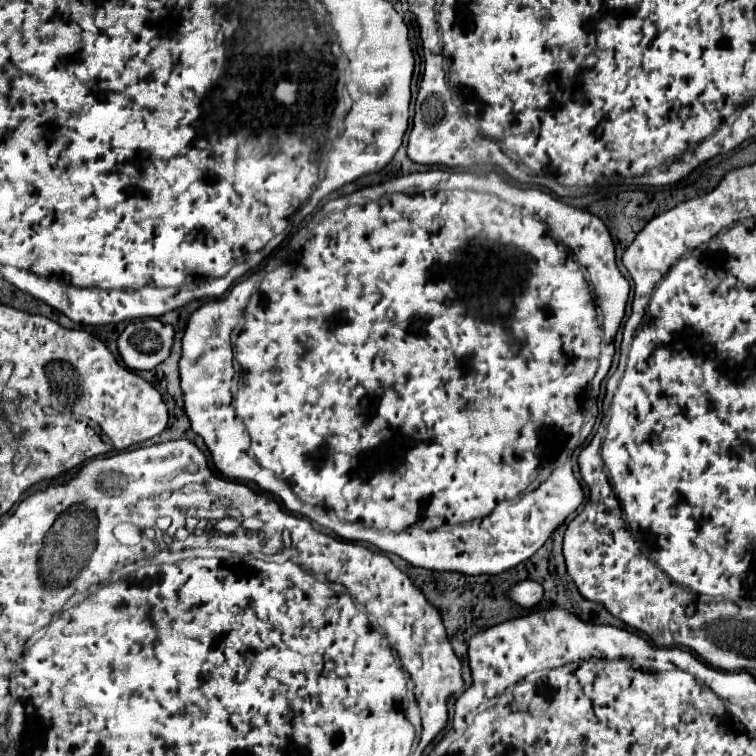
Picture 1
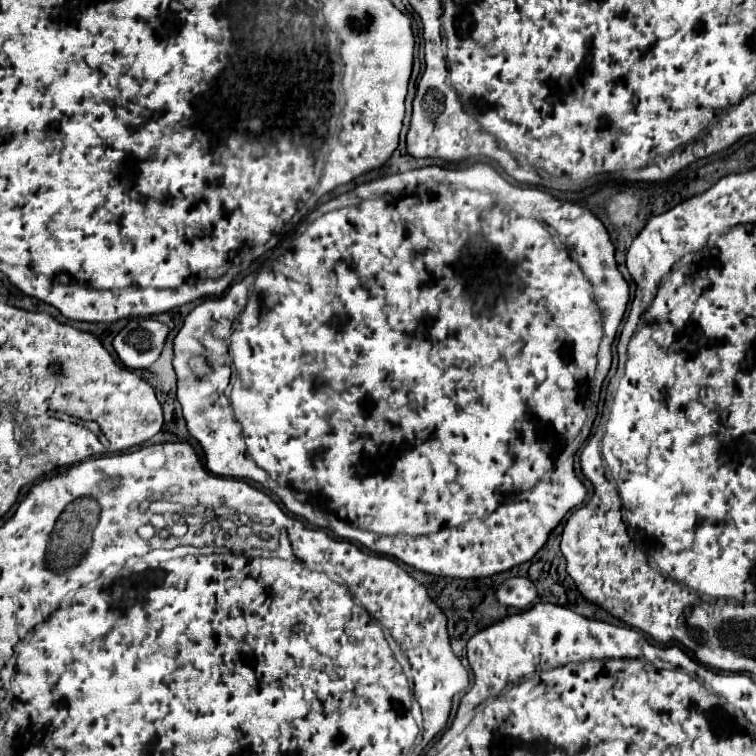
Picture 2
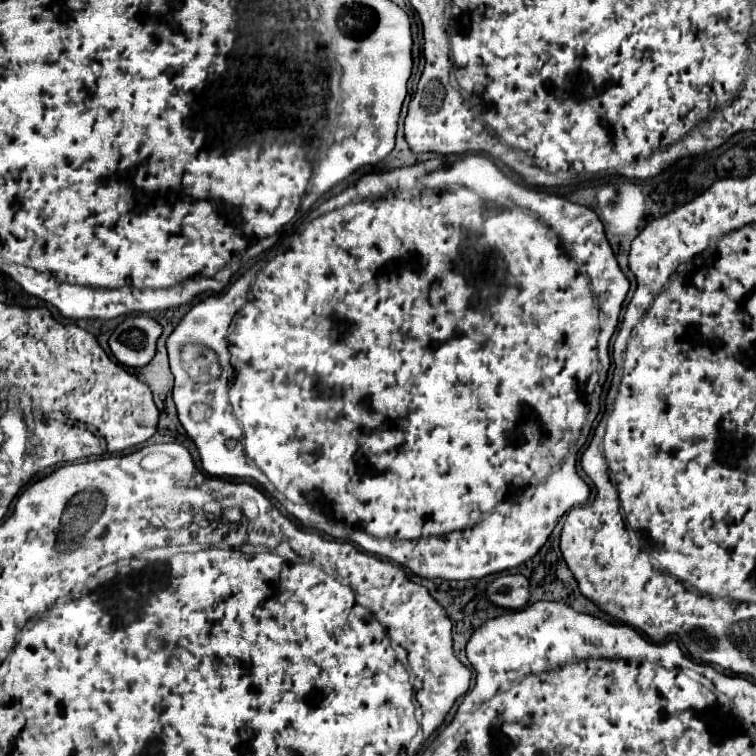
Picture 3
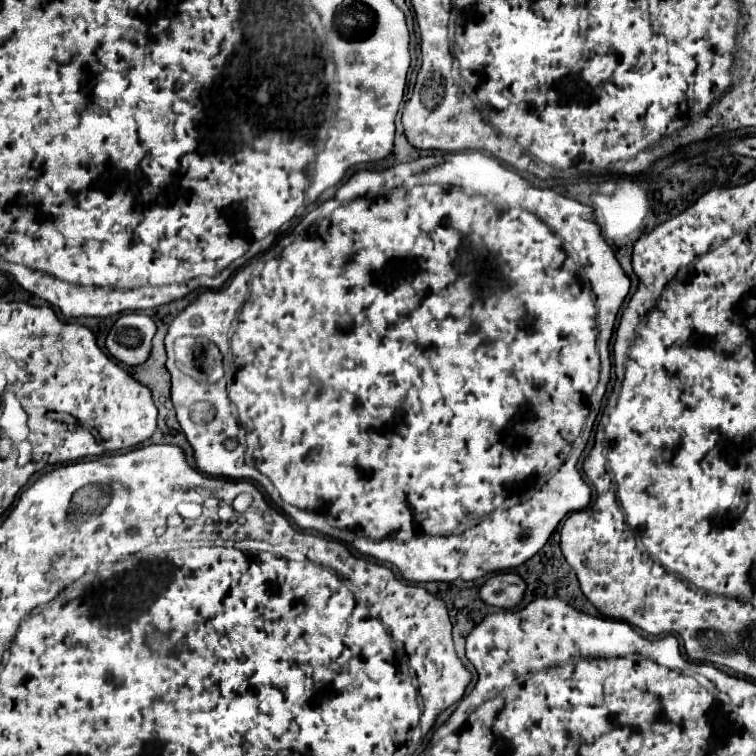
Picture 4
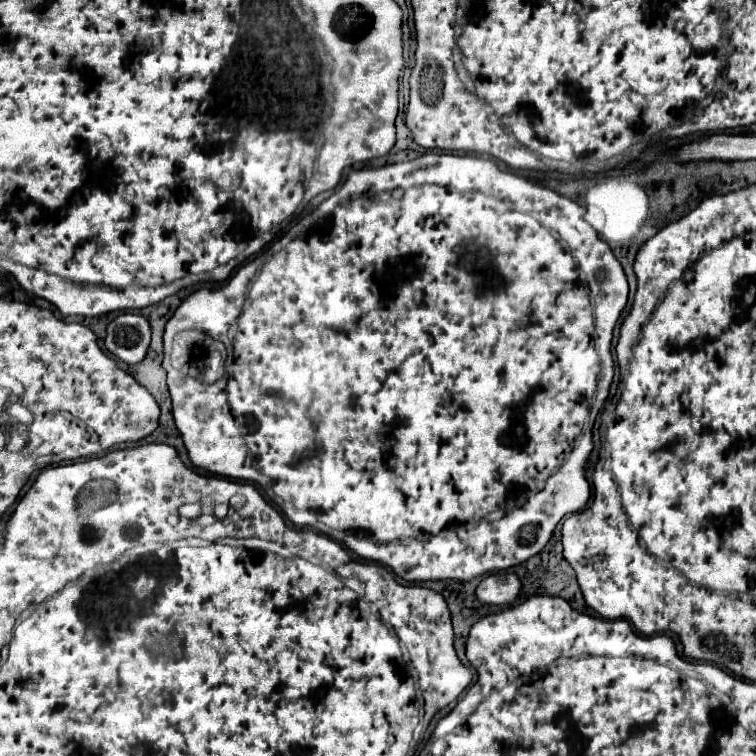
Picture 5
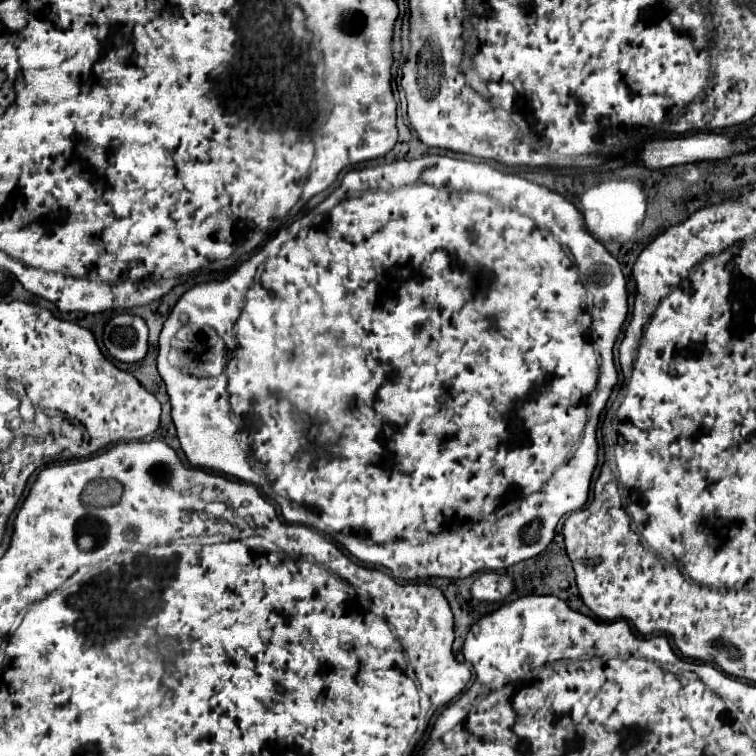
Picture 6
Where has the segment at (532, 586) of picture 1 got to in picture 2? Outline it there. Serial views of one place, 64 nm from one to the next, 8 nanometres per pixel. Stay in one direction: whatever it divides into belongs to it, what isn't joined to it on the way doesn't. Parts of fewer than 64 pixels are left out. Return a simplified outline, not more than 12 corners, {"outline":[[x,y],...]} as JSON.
{"outline":[[522,576],[496,588],[504,606],[526,610],[536,600],[536,586]]}

